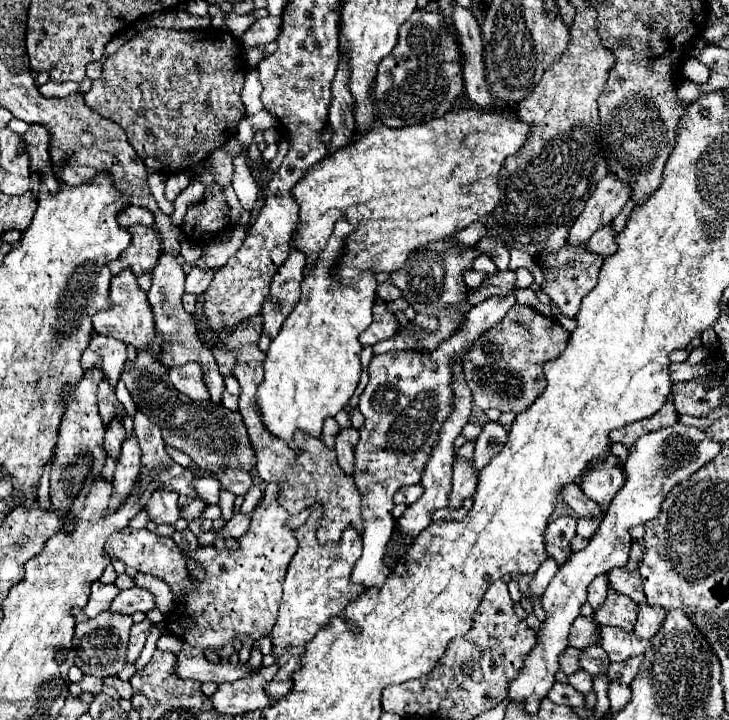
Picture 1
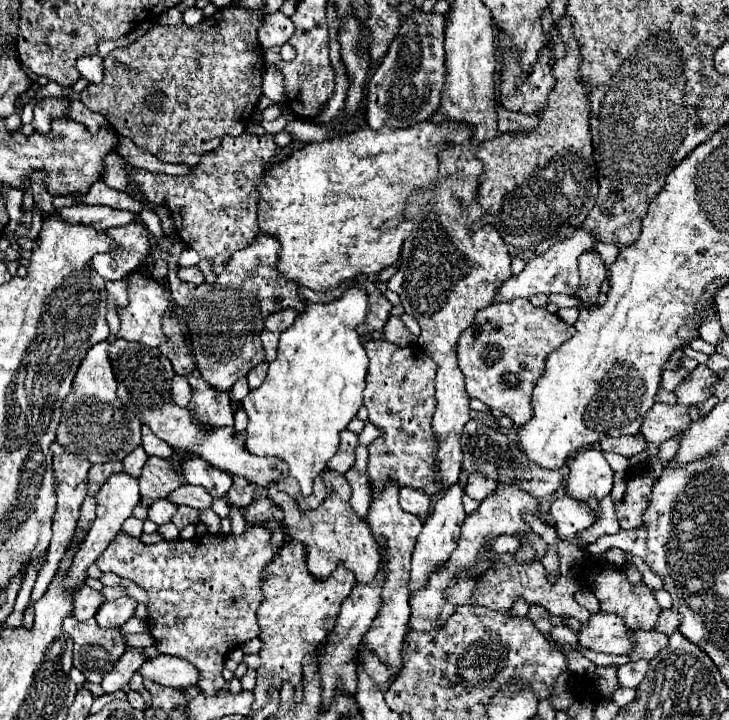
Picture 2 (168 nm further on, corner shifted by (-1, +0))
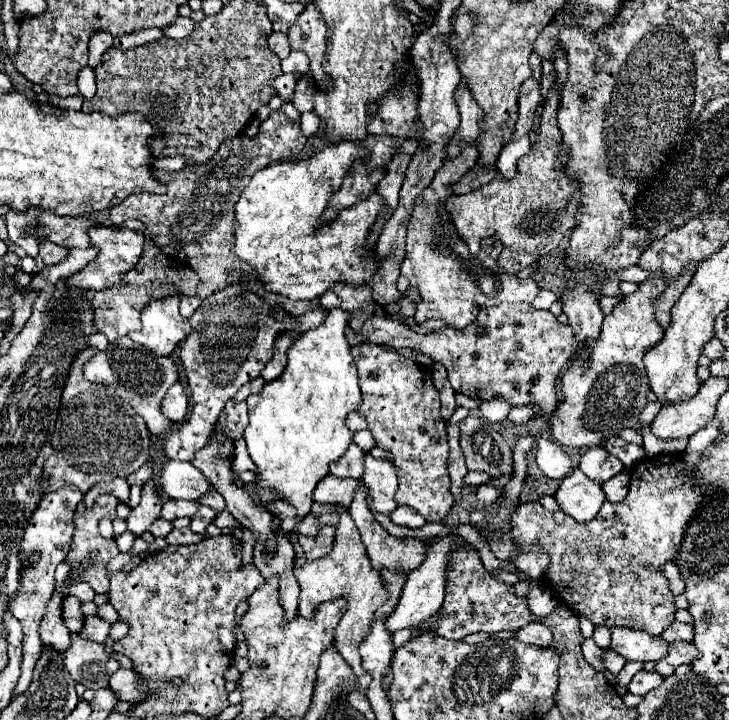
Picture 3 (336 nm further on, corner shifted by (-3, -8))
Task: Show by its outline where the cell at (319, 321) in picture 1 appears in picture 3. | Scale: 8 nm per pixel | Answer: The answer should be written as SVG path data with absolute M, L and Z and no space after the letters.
M330 310L318 328L300 334L292 342L292 346L288 348L288 364L282 376L266 382L258 394L250 394L246 398L250 424L244 430L244 440L248 444L248 454L252 462L258 466L258 500L262 500L262 504L276 500L276 496L264 488L274 488L282 492L284 500L296 508L298 522L310 512L312 492L316 484L328 474L328 466L334 460L342 458L342 452L346 452L346 448L352 444L352 430L346 426L346 418L360 406L362 394L358 388L358 368L354 364L354 356L344 334L350 320L352 314L348 314L346 310Z

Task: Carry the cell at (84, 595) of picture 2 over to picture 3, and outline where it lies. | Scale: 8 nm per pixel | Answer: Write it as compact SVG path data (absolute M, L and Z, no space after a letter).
M66 596L62 604L62 616L70 632L80 632L84 624L84 614L82 614L82 602L76 596Z

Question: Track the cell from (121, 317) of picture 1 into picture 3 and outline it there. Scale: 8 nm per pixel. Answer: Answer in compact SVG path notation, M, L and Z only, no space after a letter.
M170 296L170 300L150 300L142 308L142 330L130 332L128 336L150 348L154 354L174 352L174 348L190 334L190 322L178 312L180 296Z

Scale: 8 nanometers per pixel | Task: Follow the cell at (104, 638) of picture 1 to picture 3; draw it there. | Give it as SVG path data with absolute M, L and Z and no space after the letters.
M70 634L70 640L70 648L64 652L64 664L70 676L86 688L106 688L110 676L120 668L116 658L106 652L104 644L90 642L80 634Z

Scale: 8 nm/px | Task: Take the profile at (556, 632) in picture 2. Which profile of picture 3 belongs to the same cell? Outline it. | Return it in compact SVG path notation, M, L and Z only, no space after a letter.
M530 622L526 628L516 632L516 638L522 640L524 644L534 644L540 648L550 648L550 628L546 628L546 624L542 622Z

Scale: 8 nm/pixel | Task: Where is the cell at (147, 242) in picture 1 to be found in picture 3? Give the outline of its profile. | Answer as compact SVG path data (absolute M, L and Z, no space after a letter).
M96 226L96 228L90 228L90 242L92 242L92 246L96 246L100 250L98 258L92 260L82 272L76 272L68 280L68 286L78 286L84 290L90 290L90 288L104 290L108 286L118 284L118 280L130 268L134 268L134 264L138 264L138 260L142 256L142 246L144 246L144 234L128 230L128 228L118 228L118 226L110 226L110 228Z

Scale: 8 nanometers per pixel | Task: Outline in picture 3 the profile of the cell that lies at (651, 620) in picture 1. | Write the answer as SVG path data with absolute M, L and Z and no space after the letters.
M674 622L674 624L670 624L670 628L666 628L666 630L662 632L662 638L668 640L668 642L676 642L676 640L692 642L692 638L694 638L694 630L692 630L690 624Z

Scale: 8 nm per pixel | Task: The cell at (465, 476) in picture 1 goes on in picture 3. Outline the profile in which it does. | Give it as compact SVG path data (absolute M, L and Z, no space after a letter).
M456 532L436 536L430 540L430 544L426 548L426 558L422 560L422 564L418 568L414 568L414 572L408 574L408 580L406 580L404 590L400 594L398 606L386 622L390 632L396 632L396 630L402 630L406 626L414 626L418 622L424 622L442 606L444 592L446 592L446 564L450 562L450 552L456 552L458 548L466 548L466 544L468 542Z

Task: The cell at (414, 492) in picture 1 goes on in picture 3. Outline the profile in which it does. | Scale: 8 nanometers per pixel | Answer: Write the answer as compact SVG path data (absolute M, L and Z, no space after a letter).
M398 506L392 512L392 522L398 526L406 526L406 528L420 528L422 524L426 524L426 520L422 520L422 516L418 512L414 512L414 508L410 506Z

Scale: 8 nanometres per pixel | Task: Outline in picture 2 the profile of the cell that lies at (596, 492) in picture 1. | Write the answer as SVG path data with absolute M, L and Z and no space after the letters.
M584 450L584 452L580 452L570 462L570 474L568 474L564 492L566 492L566 496L570 496L574 500L580 500L580 502L588 502L590 498L600 500L606 494L610 494L610 490L612 490L612 478L614 478L614 472L608 466L604 454L600 450Z

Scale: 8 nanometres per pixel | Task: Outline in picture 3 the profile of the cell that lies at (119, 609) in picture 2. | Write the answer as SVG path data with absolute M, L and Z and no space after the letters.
M86 616L86 622L84 622L80 636L104 644L108 640L110 628L112 628L112 622L108 622L108 620L104 620L100 616Z

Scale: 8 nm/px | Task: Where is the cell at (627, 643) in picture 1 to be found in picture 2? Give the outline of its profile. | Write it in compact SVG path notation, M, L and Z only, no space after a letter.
M638 630L632 634L634 636L634 652L630 654L632 660L652 660L660 650L664 650L668 646L668 636L656 630Z

